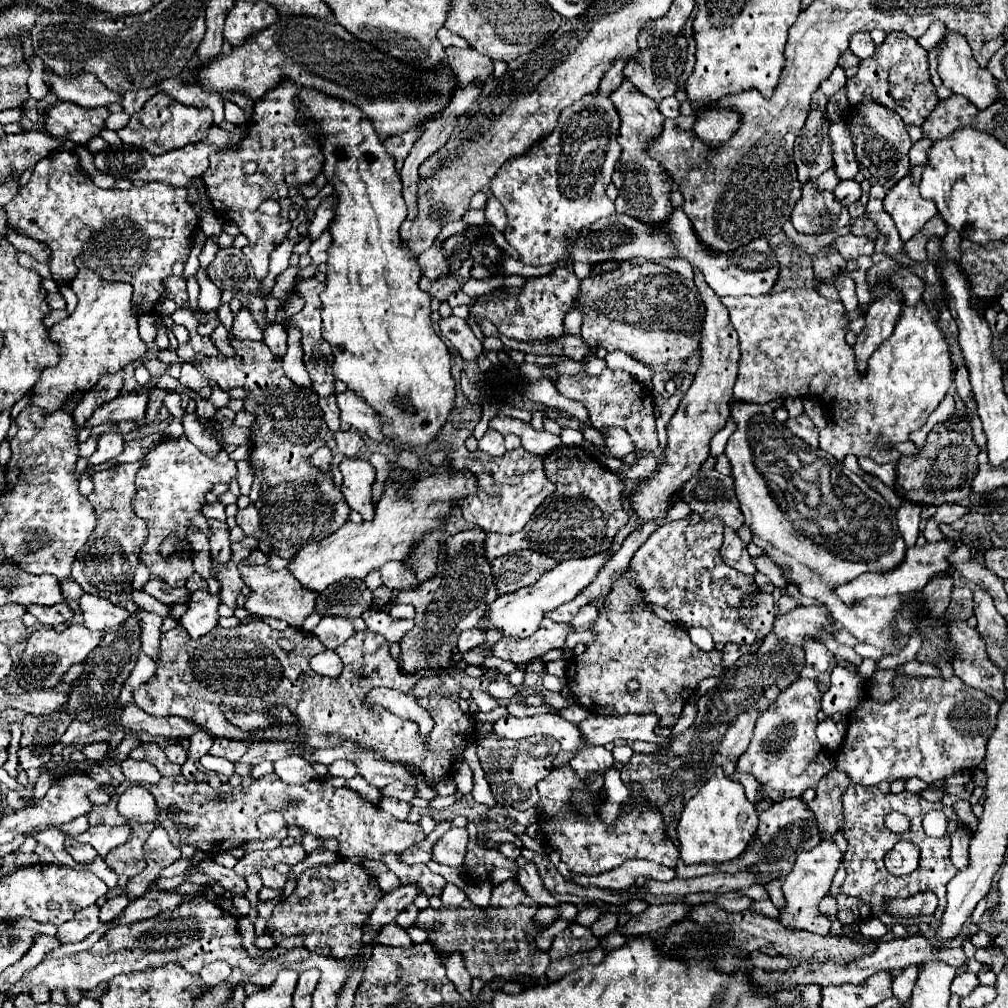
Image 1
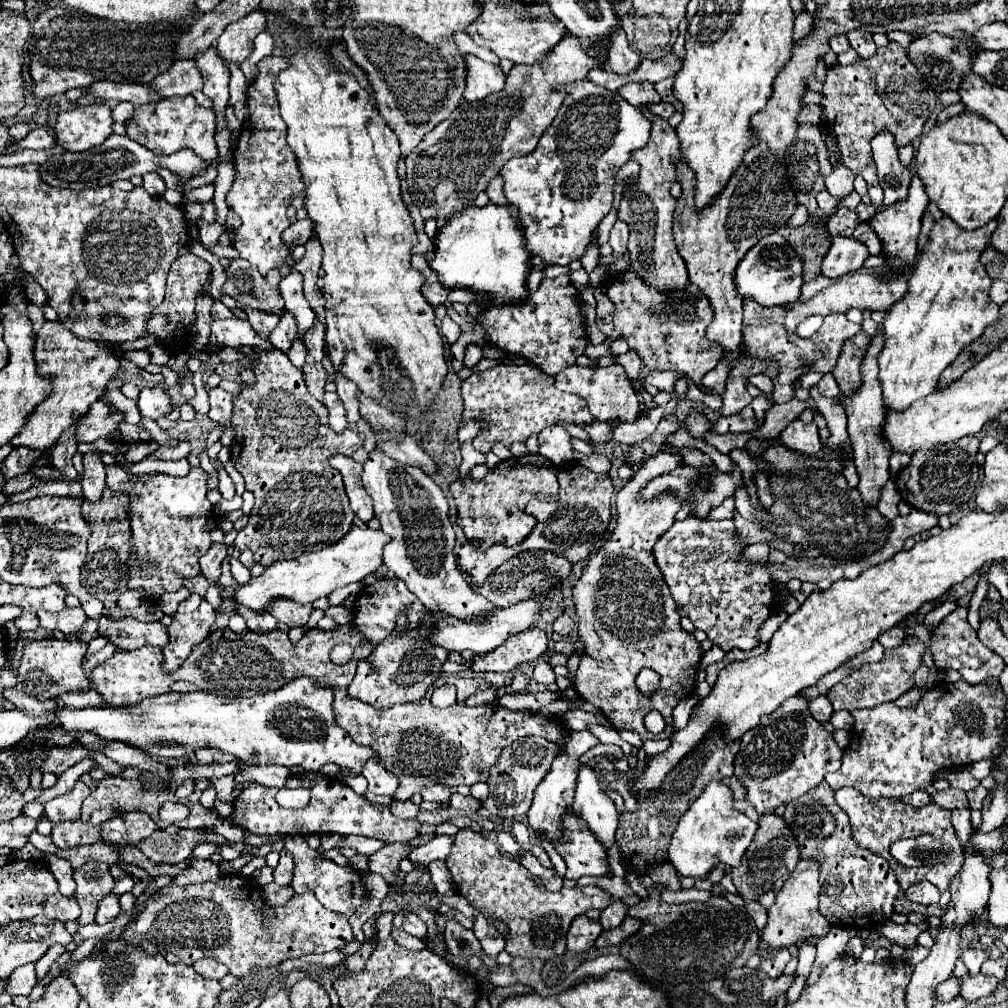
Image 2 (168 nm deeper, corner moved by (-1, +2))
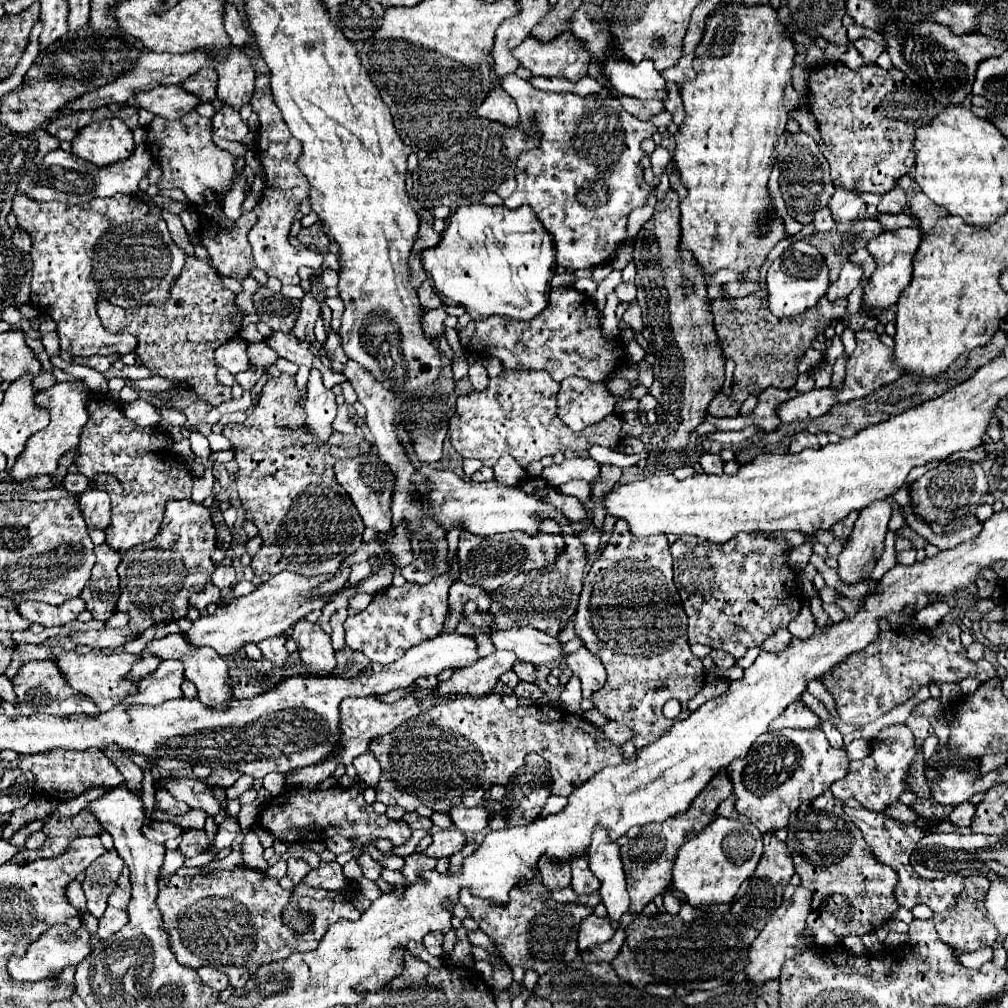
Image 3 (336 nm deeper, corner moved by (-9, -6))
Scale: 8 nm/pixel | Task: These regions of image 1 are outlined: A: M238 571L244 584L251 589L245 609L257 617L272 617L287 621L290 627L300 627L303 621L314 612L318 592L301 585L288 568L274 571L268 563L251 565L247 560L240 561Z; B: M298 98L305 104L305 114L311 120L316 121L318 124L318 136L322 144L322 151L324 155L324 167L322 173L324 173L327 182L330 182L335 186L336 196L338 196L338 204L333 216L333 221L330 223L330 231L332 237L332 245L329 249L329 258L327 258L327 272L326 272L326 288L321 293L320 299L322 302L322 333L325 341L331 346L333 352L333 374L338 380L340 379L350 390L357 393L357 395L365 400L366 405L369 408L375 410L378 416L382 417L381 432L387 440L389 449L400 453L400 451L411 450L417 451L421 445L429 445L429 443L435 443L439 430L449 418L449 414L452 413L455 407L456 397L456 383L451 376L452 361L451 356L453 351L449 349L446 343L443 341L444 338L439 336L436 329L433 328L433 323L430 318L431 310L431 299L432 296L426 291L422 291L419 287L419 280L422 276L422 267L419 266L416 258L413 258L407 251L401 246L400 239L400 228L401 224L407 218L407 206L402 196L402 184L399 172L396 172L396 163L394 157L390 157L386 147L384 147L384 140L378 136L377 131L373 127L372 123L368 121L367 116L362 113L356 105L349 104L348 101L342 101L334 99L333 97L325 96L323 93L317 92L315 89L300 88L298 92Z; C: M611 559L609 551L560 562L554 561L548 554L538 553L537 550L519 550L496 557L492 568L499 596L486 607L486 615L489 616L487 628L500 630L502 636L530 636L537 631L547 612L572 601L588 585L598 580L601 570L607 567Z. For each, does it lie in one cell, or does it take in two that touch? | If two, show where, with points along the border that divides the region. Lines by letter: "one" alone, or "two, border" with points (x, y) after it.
A: one
B: one
C: two, border (558, 564), (545, 572), (532, 584), (499, 595)

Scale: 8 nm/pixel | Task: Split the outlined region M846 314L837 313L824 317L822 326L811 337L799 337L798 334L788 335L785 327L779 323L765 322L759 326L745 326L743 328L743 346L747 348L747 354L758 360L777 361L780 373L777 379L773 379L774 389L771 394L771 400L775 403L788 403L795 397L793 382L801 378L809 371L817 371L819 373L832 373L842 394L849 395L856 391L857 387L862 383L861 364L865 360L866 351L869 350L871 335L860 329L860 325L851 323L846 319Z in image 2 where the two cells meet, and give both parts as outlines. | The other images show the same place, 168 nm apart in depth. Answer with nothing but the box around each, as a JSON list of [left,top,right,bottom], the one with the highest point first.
[[743,313,860,403],[833,330,871,395]]

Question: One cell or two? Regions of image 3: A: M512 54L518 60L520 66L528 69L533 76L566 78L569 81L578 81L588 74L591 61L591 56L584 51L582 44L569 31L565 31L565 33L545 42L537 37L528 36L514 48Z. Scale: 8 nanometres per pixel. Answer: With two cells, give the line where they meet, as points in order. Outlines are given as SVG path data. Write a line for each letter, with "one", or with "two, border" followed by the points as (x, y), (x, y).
A: one

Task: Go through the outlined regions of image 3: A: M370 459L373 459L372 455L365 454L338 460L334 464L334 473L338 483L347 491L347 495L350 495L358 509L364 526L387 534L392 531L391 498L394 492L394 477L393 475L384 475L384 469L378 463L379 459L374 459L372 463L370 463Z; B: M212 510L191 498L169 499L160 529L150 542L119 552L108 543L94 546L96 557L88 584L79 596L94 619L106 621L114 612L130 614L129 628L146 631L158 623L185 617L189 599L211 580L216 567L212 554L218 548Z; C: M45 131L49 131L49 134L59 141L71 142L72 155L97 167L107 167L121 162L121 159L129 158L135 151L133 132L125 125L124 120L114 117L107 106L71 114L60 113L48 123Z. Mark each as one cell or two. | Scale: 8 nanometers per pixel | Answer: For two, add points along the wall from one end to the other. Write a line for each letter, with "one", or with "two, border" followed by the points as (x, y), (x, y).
A: one
B: two, border (121, 552), (116, 570), (121, 591), (115, 605), (117, 611)
C: two, border (112, 117), (101, 118), (86, 124), (71, 139), (71, 142)

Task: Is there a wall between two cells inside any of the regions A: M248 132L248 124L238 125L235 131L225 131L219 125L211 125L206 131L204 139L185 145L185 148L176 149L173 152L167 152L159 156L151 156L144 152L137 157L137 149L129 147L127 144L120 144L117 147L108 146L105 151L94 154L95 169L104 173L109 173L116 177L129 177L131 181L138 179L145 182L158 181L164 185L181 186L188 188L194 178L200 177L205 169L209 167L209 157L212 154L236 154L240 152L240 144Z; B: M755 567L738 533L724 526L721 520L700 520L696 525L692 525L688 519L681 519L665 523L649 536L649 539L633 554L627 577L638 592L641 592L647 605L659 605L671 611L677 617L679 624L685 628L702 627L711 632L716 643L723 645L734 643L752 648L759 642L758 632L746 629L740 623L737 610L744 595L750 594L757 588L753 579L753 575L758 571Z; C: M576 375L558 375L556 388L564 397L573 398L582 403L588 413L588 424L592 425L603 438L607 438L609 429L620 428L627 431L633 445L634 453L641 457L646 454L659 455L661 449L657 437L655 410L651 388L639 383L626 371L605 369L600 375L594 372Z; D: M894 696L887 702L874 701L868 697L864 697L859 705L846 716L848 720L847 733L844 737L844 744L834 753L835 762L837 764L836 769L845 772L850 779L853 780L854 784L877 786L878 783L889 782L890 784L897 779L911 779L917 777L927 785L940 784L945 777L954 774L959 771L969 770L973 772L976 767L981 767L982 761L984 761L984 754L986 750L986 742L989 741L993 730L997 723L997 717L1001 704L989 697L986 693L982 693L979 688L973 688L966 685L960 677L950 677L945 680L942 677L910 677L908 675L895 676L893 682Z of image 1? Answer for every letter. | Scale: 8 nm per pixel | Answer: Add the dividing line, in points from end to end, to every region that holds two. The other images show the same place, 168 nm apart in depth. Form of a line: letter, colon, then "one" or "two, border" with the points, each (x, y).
A: one
B: two, border (724, 526), (722, 542), (719, 547), (721, 558), (730, 566), (752, 576)
C: one
D: one

